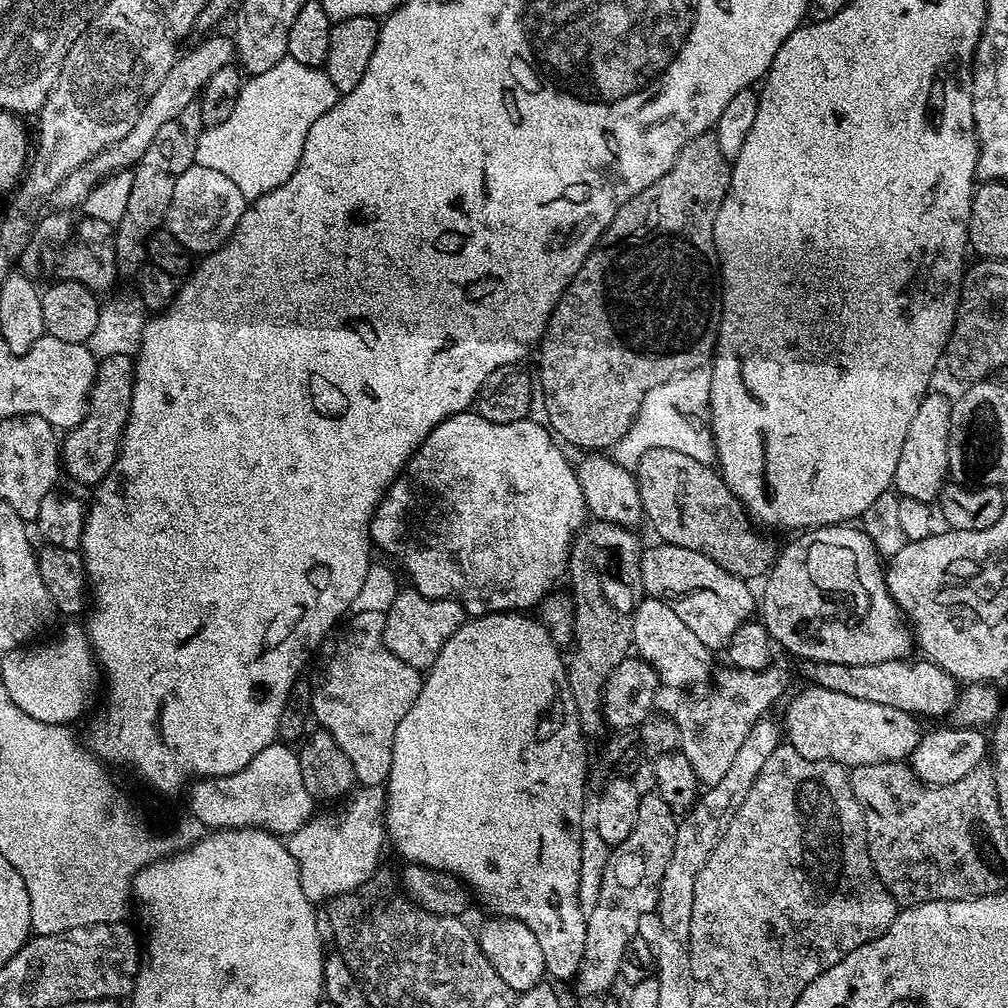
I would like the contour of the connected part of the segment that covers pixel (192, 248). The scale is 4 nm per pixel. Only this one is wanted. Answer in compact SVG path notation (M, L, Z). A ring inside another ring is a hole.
M195 163L188 167L182 178L178 178L164 224L166 230L174 234L174 238L178 238L178 242L182 242L189 252L207 254L216 251L229 240L236 231L245 207L242 190L238 190L238 186L230 182L226 174Z

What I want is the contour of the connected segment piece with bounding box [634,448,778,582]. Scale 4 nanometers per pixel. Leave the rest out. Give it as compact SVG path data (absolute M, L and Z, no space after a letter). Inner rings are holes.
M651 448L635 461L634 468L644 520L652 527L659 543L702 554L745 582L752 582L755 576L763 577L771 569L778 548L744 525L745 517L736 513L738 504L732 492L709 465L699 464L694 458L674 450Z

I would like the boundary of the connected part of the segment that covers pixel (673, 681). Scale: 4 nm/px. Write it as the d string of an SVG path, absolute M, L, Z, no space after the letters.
M644 598L635 605L632 613L632 630L630 633L630 644L634 649L636 647L635 655L641 660L645 660L651 671L655 673L664 684L669 684L672 688L688 688L691 684L700 684L704 679L709 679L708 674L708 656L710 656L709 649L697 647L690 639L684 627L680 624L680 619L672 612L672 605L662 601L651 598Z

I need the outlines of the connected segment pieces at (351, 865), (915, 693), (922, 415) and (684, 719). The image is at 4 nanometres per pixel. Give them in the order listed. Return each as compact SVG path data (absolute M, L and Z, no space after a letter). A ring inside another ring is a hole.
M356 790L351 793L352 798L347 797L339 801L332 810L326 814L315 815L298 829L289 835L287 839L288 852L295 860L295 866L299 870L299 887L309 903L320 904L344 892L350 892L359 888L361 884L375 875L378 865L378 854L382 850L382 842L386 840L387 809L370 808L371 793L366 790Z
M891 660L877 664L845 664L809 663L804 676L815 687L834 690L838 694L846 694L846 698L858 698L858 702L876 702L878 706L890 707L899 712L920 716L944 716L953 711L958 699L958 684L950 674L946 674L937 664L919 662L903 662Z
M936 390L929 391L918 406L918 414L914 414L914 418L910 422L906 442L902 442L902 454L898 454L898 466L894 470L892 488L903 499L914 499L928 506L939 497L946 482L944 475L947 477L950 472L948 440L950 441L952 436L951 417L952 400Z
M714 686L700 696L682 699L674 708L672 720L679 753L687 760L697 783L705 787L715 784L726 774L752 729L749 724L740 724L740 720L736 720L736 712L732 712L732 696L724 696L724 688Z

